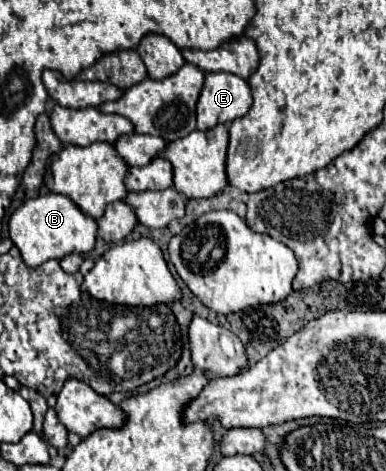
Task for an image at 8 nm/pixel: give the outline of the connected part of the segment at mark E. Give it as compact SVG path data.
M205 75L205 87L197 103L197 129L209 131L219 123L243 117L253 105L251 87L237 75Z

